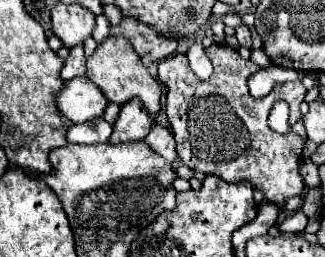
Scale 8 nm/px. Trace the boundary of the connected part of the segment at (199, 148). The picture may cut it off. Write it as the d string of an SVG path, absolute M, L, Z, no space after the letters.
M213 43L205 49L205 55L211 55L213 63L213 75L207 81L195 77L185 53L159 61L159 79L167 87L165 111L183 165L193 171L217 175L227 183L247 181L255 189L261 189L265 199L275 205L299 195L303 191L299 161L305 139L293 131L285 135L275 133L267 125L267 117L273 103L285 101L289 105L289 125L295 125L301 119L299 105L307 93L303 83L287 81L277 85L267 97L255 99L247 89L249 75L259 69L255 63L243 59L235 49L223 43Z

